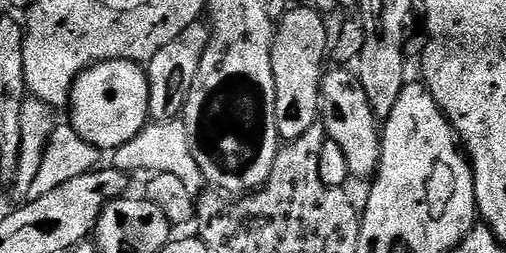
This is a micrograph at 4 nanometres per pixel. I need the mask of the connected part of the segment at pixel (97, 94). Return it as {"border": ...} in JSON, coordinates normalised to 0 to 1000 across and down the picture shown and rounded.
{"border":[[[196,241],[160,289],[142,348],[140,490],[200,597],[261,573],[265,534],[296,474],[292,292],[265,241]]]}

